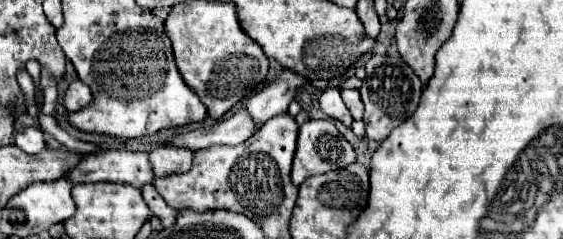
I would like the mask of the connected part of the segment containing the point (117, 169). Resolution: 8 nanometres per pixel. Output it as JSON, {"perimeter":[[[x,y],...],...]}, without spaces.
{"perimeter":[[[100,150],[88,154],[76,170],[68,174],[74,182],[114,182],[142,188],[154,182],[148,154],[130,150]]]}

